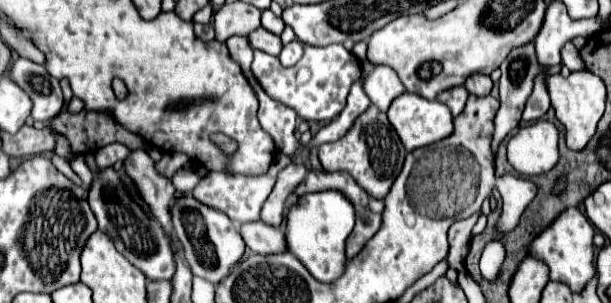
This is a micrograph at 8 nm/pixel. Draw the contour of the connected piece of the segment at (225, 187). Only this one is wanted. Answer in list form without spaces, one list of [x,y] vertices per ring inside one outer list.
[[[279,154],[277,160],[273,162],[273,166],[269,168],[269,172],[263,174],[263,176],[227,176],[227,174],[221,174],[221,172],[211,172],[209,178],[203,178],[187,194],[193,196],[197,202],[213,208],[213,210],[219,210],[219,212],[227,214],[237,224],[241,224],[241,222],[255,222],[255,220],[259,220],[259,212],[261,212],[263,202],[267,200],[267,196],[271,194],[271,190],[275,186],[277,172],[281,168],[285,168],[287,164],[289,164],[289,158],[285,154]]]

